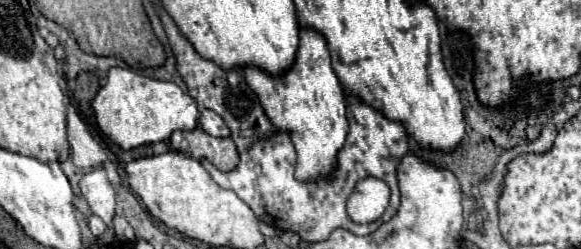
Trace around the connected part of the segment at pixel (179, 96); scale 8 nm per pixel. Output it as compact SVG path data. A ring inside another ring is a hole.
M112 67L108 71L108 81L94 97L92 109L100 131L122 149L166 141L174 131L192 131L198 125L196 101L174 81L144 77L120 67Z

